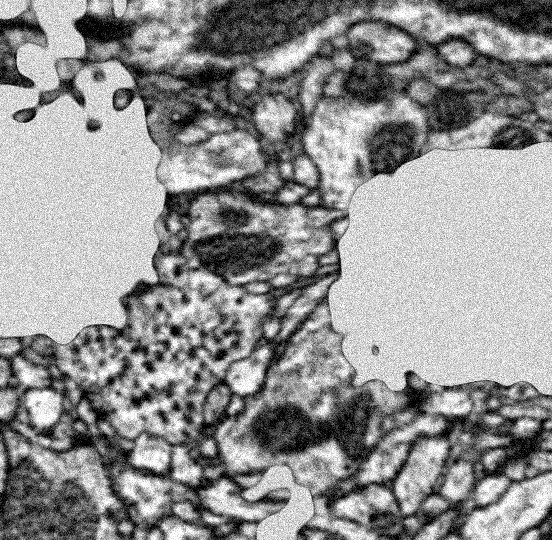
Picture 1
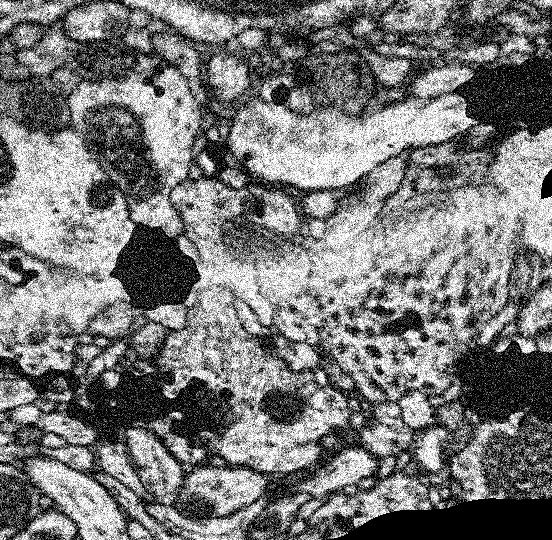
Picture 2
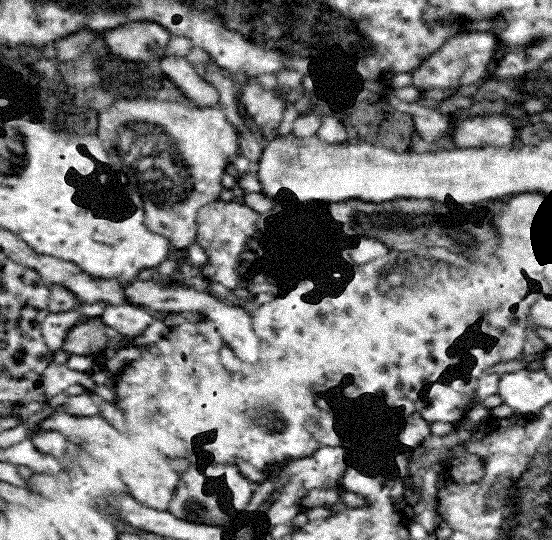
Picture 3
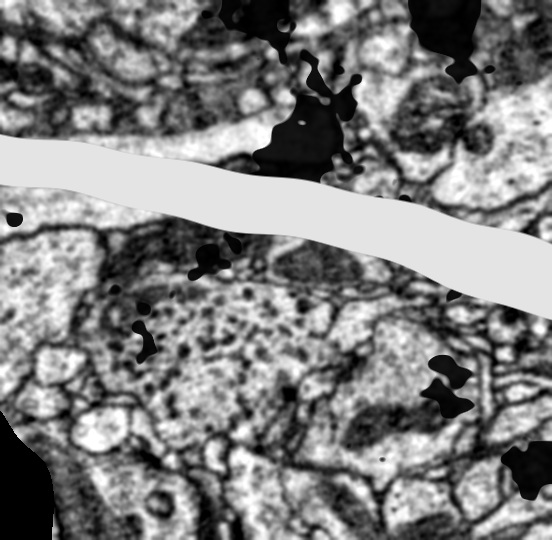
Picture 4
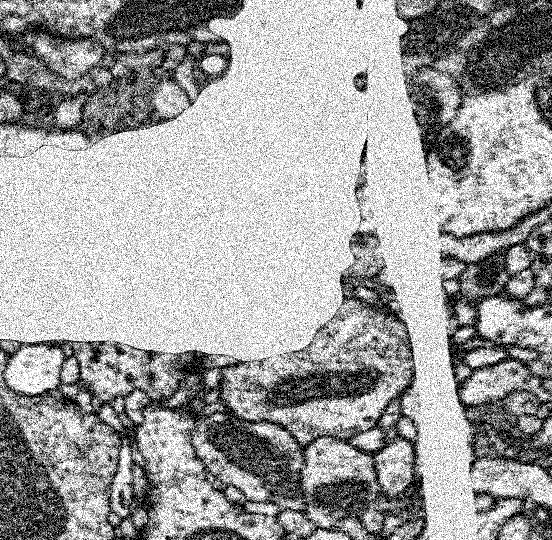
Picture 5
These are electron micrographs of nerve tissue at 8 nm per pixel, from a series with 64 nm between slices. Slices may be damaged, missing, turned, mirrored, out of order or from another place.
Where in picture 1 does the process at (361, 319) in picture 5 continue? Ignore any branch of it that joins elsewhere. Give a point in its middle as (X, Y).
(321, 393)

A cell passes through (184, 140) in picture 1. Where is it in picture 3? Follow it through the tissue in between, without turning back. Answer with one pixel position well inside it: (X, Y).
(333, 132)

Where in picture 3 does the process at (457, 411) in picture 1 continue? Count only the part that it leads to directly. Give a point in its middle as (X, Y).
(82, 405)

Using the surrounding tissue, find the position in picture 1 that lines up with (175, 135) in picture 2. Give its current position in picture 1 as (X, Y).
(334, 167)

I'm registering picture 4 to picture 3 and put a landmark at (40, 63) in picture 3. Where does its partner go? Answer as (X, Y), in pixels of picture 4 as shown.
(533, 19)

